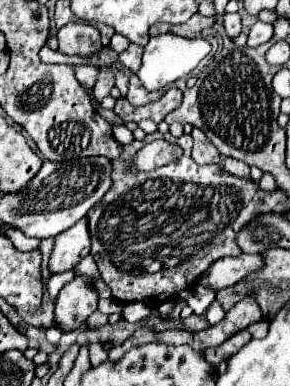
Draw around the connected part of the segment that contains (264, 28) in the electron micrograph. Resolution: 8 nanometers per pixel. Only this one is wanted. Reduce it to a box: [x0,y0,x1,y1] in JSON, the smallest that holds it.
[247,21,273,47]

